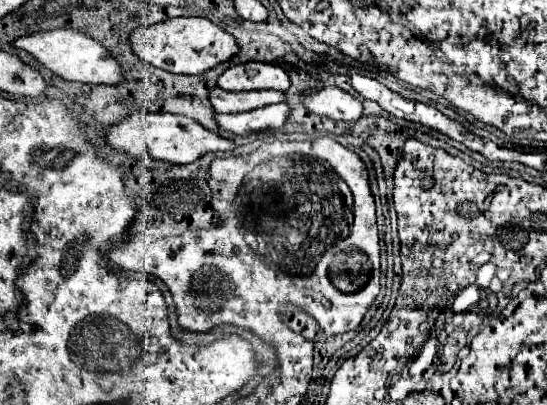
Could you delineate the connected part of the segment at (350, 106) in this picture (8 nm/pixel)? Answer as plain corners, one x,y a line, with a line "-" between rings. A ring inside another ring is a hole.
336,86
322,88
322,90
314,92
314,94
304,92
302,102
310,112
316,112
316,114
332,118
332,120
354,122
364,112
364,106
356,96
344,92
344,90
336,88

